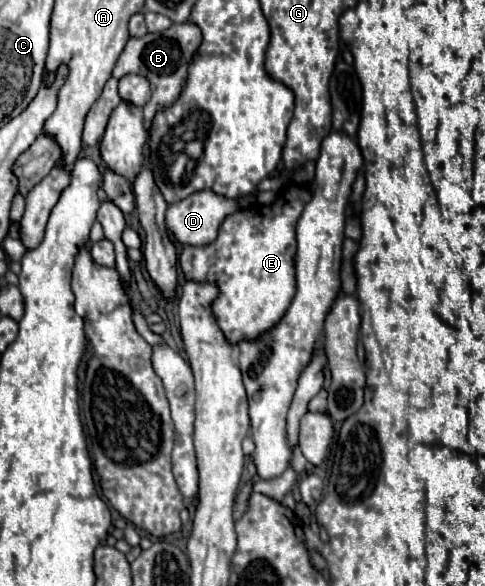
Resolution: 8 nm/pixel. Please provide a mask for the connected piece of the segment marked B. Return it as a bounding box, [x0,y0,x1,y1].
[112,22,202,108]

